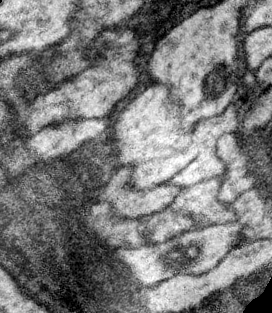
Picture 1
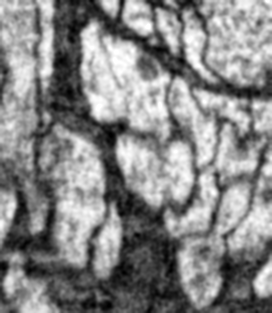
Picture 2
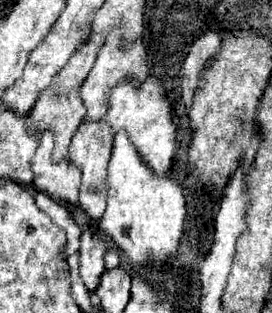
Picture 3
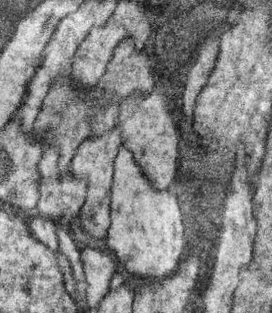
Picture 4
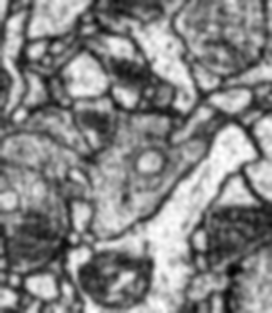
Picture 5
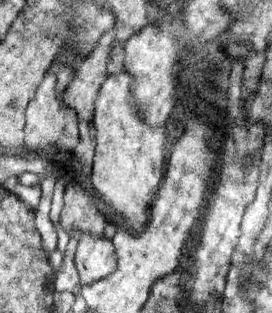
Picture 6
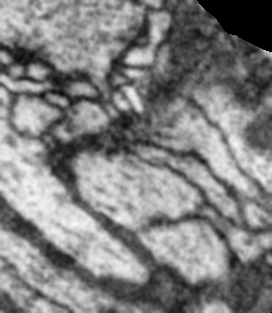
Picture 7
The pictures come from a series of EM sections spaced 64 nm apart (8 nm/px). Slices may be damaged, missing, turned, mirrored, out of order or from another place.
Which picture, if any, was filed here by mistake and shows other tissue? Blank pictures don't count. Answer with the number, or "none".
5

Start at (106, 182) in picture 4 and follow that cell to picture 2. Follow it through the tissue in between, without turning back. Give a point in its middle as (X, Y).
(202, 131)

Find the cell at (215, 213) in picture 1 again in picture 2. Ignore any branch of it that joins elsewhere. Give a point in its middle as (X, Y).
(233, 161)

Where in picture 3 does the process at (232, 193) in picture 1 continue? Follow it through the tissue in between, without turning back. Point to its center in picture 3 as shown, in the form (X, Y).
(60, 179)

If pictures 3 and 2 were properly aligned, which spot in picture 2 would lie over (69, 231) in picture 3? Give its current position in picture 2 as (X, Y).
(195, 66)

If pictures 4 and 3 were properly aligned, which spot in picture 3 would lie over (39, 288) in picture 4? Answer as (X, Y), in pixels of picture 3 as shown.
(41, 259)

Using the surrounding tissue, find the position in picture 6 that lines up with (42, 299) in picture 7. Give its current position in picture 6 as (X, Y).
(267, 170)

